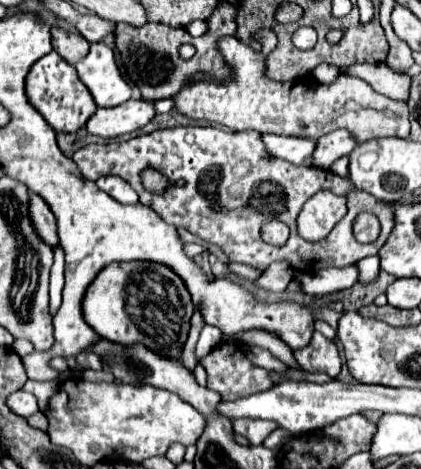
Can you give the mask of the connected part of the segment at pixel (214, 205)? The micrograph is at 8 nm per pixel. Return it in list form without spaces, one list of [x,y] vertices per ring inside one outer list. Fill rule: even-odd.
[[[173,127],[153,131],[149,135],[139,135],[127,141],[85,145],[73,155],[73,161],[77,163],[83,177],[87,177],[89,181],[97,181],[103,175],[123,177],[137,191],[139,203],[155,209],[155,213],[159,213],[163,221],[175,227],[185,227],[199,239],[217,245],[229,257],[229,261],[245,263],[259,271],[265,271],[275,261],[287,261],[297,273],[307,275],[315,275],[317,271],[327,267],[347,267],[363,257],[377,255],[393,229],[393,213],[387,203],[371,197],[365,191],[357,191],[347,177],[339,177],[329,169],[297,167],[287,161],[269,157],[257,131],[229,133],[213,127]],[[145,167],[159,169],[171,181],[185,179],[185,185],[171,187],[163,195],[147,193],[139,181],[139,171]],[[321,189],[345,195],[347,215],[323,241],[309,243],[299,237],[295,219],[303,203]],[[361,211],[373,213],[381,223],[381,233],[377,241],[367,245],[357,243],[351,231],[351,223]],[[271,219],[283,221],[291,229],[289,243],[285,243],[283,247],[267,245],[261,239],[261,225]]]

